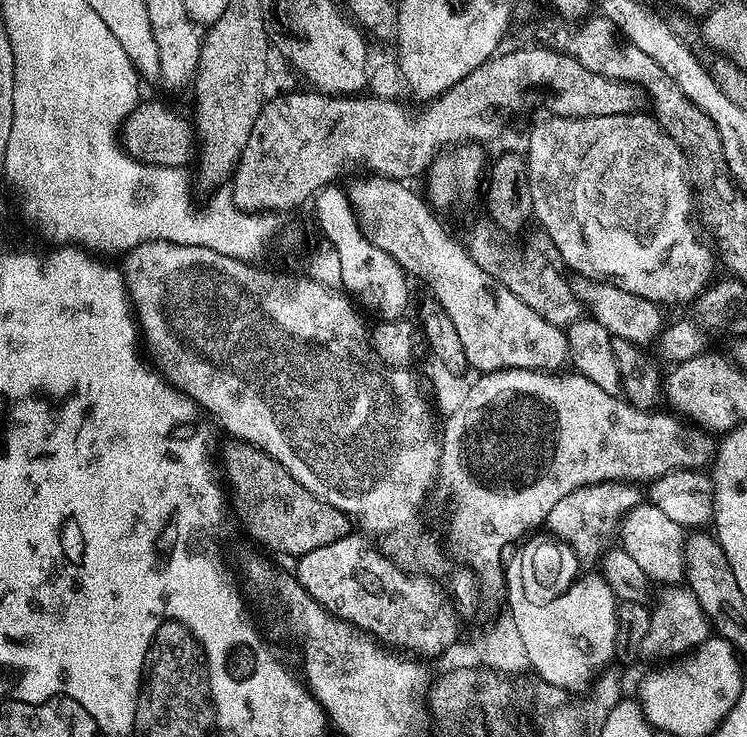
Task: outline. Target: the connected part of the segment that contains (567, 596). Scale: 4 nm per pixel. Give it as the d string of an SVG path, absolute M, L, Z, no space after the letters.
M596 572L588 576L581 575L573 586L560 597L554 598L549 604L539 605L535 609L534 619L530 624L535 671L540 671L546 680L560 676L556 682L564 688L562 690L576 690L572 688L580 687L583 689L585 686L591 685L597 676L613 663L612 655L618 652L617 605L618 601L613 590Z

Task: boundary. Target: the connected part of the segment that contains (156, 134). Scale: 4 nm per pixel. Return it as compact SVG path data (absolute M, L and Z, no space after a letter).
M145 99L143 102L137 104L135 110L129 116L127 116L124 119L123 125L122 125L122 147L125 152L128 153L129 157L133 160L140 161L141 164L145 166L159 166L161 168L179 168L181 166L187 165L187 160L190 159L190 161L197 155L197 149L198 149L198 137L196 132L194 131L194 124L191 119L188 120L184 116L179 116L178 113L175 112L174 109L171 108L168 104L163 104L160 100L148 100Z

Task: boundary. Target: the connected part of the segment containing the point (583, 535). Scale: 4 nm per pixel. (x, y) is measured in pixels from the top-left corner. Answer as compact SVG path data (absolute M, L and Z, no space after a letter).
M618 480L582 486L566 494L566 498L554 502L554 510L550 510L546 521L547 531L557 540L562 540L574 548L581 565L599 565L601 556L606 551L604 536L615 537L624 516L636 504L641 503L642 492L636 488L639 487L635 483Z

